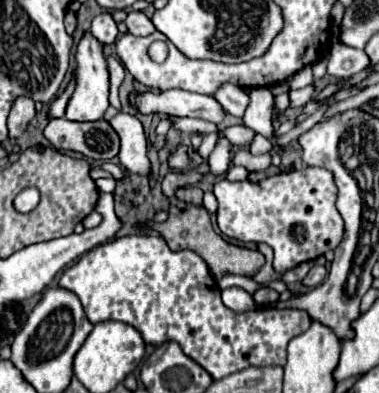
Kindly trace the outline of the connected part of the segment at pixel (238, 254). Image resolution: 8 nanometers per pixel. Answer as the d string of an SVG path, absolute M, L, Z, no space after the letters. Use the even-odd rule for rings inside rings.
M198 226L198 256L208 264L216 280L224 274L252 276L264 266L264 256L258 250L226 242L212 226Z

